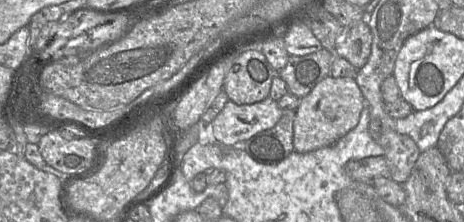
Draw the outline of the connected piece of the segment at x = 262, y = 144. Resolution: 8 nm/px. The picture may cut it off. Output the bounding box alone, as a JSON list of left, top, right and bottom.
[232,111,296,165]

